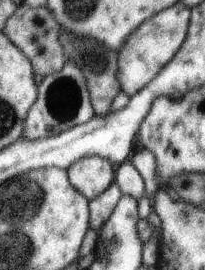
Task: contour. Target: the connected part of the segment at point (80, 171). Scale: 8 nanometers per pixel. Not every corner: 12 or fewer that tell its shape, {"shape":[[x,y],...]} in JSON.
{"shape":[[90,156],[66,173],[74,189],[90,201],[108,189],[116,168]]}

